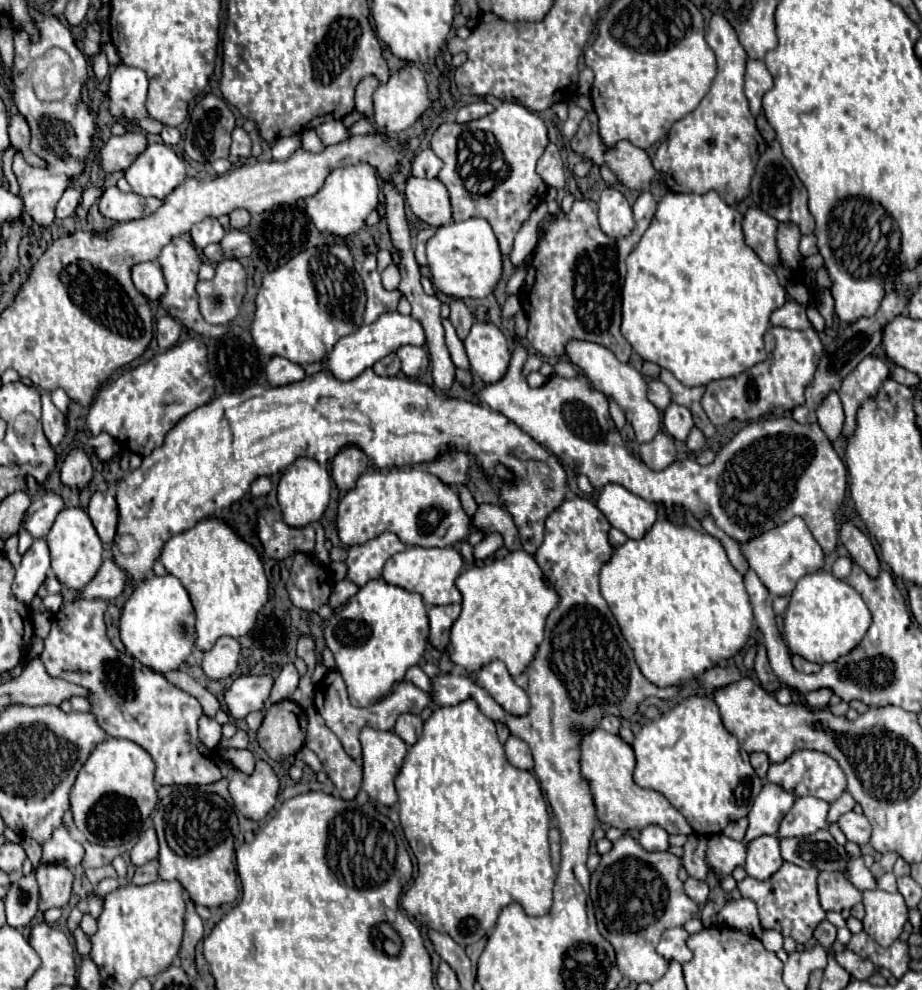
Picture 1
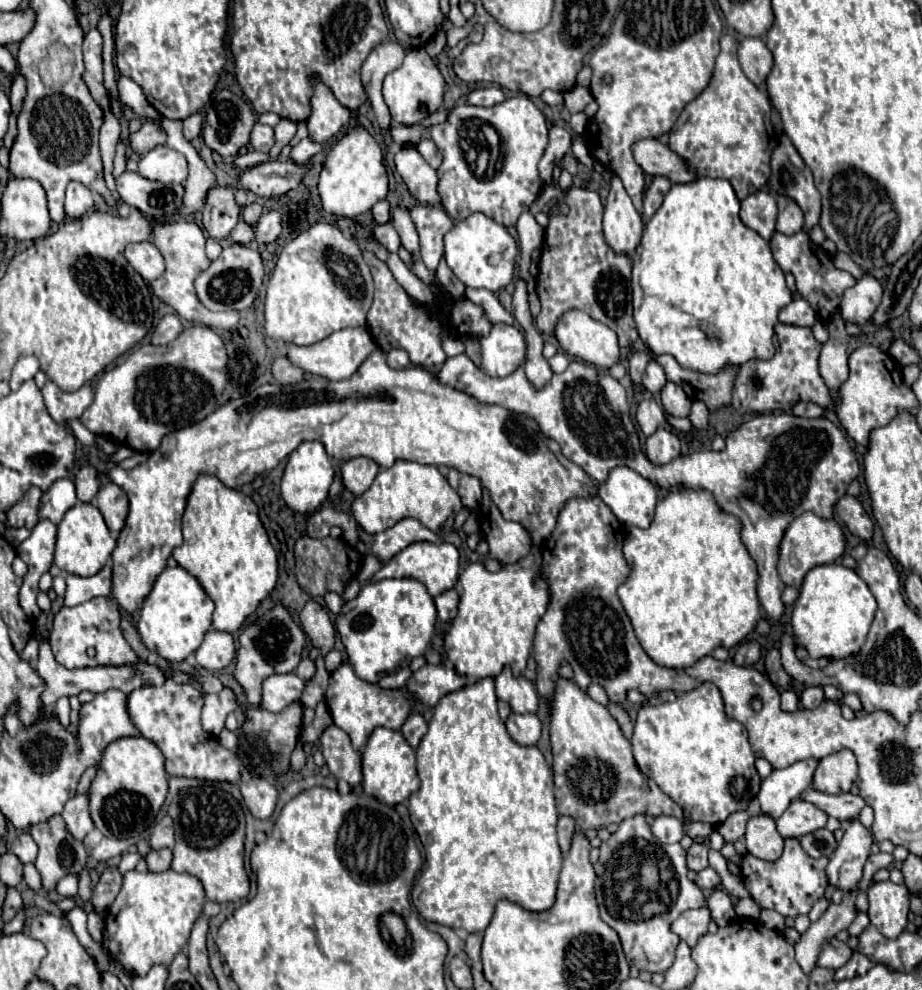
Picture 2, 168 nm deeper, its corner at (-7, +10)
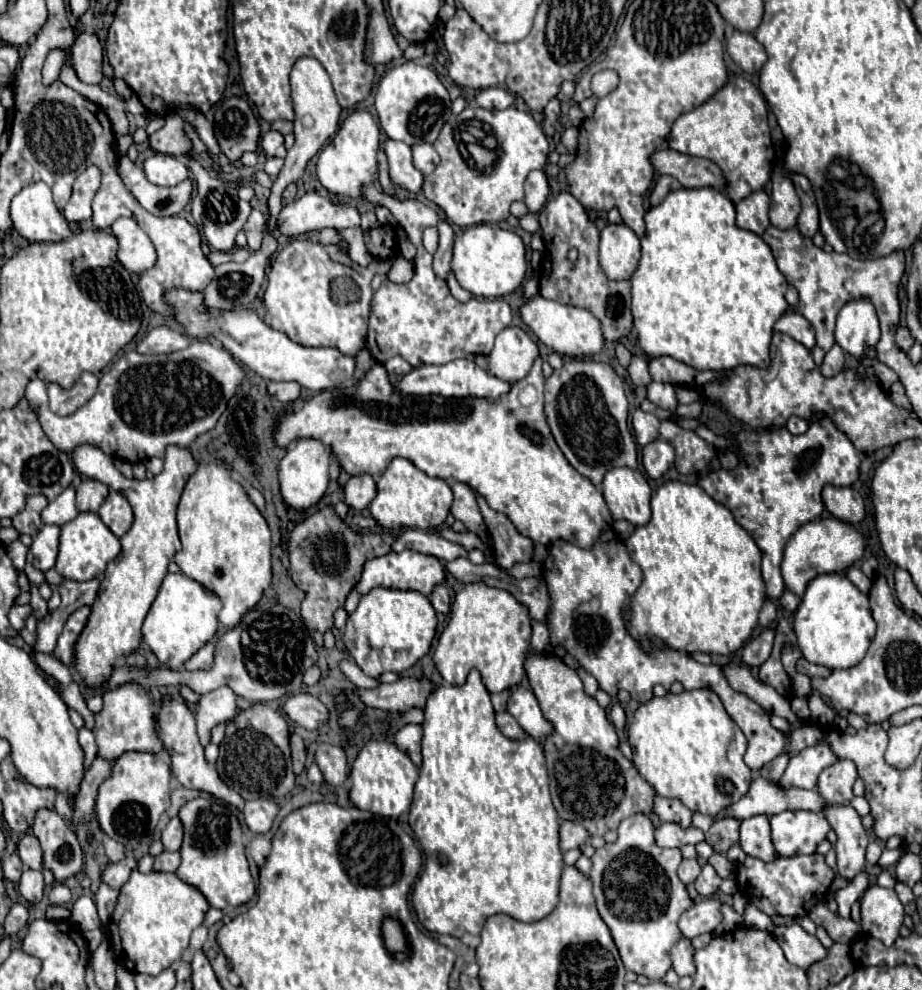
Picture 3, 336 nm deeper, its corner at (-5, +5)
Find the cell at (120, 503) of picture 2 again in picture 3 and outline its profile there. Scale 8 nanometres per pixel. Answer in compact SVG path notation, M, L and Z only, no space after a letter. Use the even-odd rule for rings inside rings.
M111 491L107 495L107 499L103 501L103 505L99 507L99 517L101 521L117 535L125 535L133 523L133 511L131 511L131 505L129 501L117 493L117 491Z

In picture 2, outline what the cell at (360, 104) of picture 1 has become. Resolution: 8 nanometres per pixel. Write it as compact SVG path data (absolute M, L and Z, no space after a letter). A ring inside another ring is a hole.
M383 40L381 44L377 44L371 50L371 54L367 56L363 70L361 70L361 80L363 80L363 86L369 94L369 100L375 110L375 116L377 116L383 136L389 132L391 116L389 116L387 104L383 102L383 96L381 96L381 84L389 72L399 68L399 64L403 62L403 56L405 56L405 48L399 42Z

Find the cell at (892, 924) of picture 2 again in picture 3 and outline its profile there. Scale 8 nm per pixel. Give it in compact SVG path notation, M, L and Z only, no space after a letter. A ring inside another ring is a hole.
M871 885L861 897L861 927L867 935L883 941L887 947L899 937L903 925L903 905L893 889Z

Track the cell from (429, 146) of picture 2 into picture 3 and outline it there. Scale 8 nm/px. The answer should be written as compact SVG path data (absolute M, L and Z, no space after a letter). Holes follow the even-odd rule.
M429 143L413 145L413 163L417 165L417 169L423 171L423 175L433 173L433 169L437 167L437 161L439 161L439 155L433 149L433 145Z

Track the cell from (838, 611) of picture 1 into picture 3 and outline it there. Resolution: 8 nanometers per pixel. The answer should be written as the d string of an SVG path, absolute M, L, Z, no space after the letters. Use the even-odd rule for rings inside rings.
M823 573L809 581L801 605L795 611L793 629L797 645L809 663L829 669L847 669L865 657L877 627L867 595L861 593L843 573Z

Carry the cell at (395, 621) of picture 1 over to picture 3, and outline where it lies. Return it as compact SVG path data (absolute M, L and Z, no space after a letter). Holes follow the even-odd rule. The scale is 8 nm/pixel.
M377 587L363 595L357 609L349 615L343 643L365 675L379 677L385 671L401 673L413 667L431 649L435 629L435 609L425 595L419 591Z

